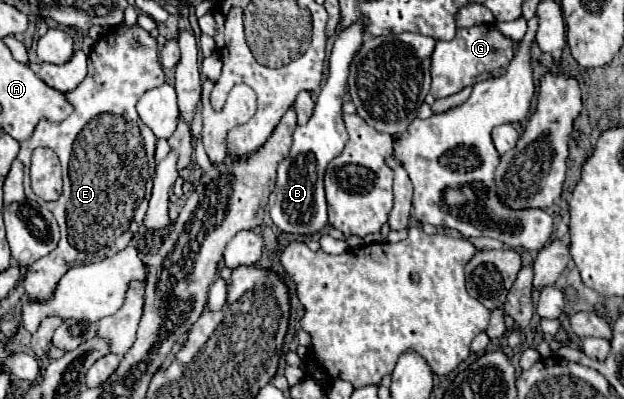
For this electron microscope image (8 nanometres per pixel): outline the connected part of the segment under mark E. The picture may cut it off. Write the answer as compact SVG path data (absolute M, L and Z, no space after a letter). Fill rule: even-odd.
M120 25L118 31L114 29L108 35L102 35L90 57L88 57L88 75L86 79L80 83L80 87L76 91L66 93L68 101L74 105L72 115L68 115L68 119L64 119L62 123L44 123L40 121L34 135L30 139L26 139L24 143L20 143L20 153L18 159L24 163L24 189L26 189L26 197L28 199L36 199L36 195L30 189L30 177L28 177L28 167L30 167L30 155L36 147L50 147L58 153L58 157L62 157L62 165L64 165L64 193L56 203L44 203L52 215L56 217L58 225L60 225L60 243L58 247L38 259L36 263L32 263L26 271L24 277L24 287L26 293L22 295L18 305L28 303L28 299L48 299L48 295L52 295L52 287L56 287L56 283L60 281L60 275L64 275L64 271L68 267L74 267L76 263L94 263L106 257L116 255L118 251L122 251L134 237L134 233L140 229L140 225L144 223L144 215L148 209L148 199L150 199L150 191L152 191L152 171L154 171L154 145L156 145L156 135L152 133L152 129L148 125L144 125L136 113L136 103L138 99L152 87L158 87L164 83L164 71L160 67L158 61L158 45L156 39L152 39L148 35L148 31L144 31L142 27L126 27Z

